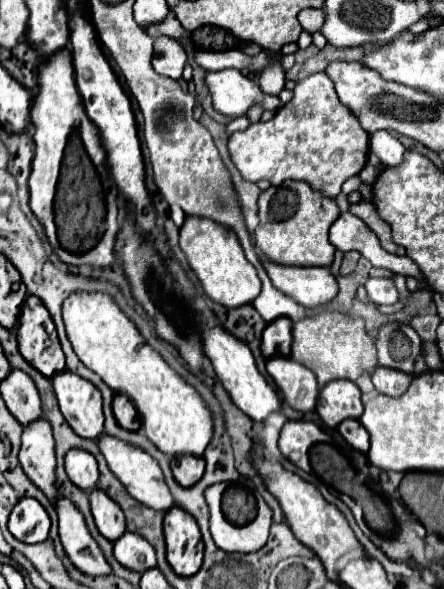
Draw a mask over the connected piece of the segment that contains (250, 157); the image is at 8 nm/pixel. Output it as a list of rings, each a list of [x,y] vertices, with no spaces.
[[[316,73],[296,83],[292,101],[282,105],[274,115],[274,119],[266,123],[264,121],[252,123],[246,131],[234,133],[228,139],[228,149],[234,165],[238,167],[238,171],[246,181],[258,183],[262,179],[268,179],[272,185],[280,185],[286,179],[306,181],[318,193],[334,199],[340,193],[342,183],[364,169],[370,153],[370,135],[360,127],[358,119],[350,113],[350,109],[338,101],[330,77],[326,73]]]

